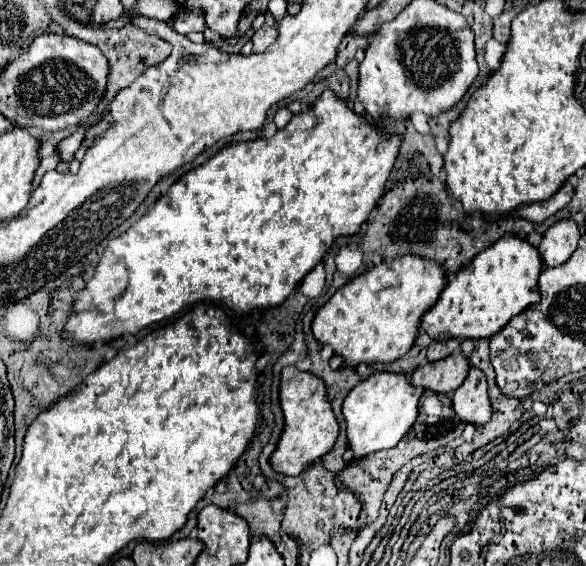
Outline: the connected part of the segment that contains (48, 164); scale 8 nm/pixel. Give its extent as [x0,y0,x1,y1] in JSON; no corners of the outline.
[33,154,59,188]

